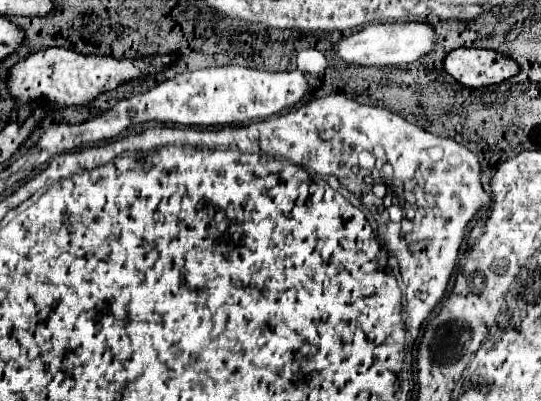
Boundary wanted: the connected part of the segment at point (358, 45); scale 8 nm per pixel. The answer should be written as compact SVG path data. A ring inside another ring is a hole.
M380 24L380 26L366 26L360 32L354 32L342 38L334 46L336 58L346 64L358 66L386 66L386 64L410 64L422 54L434 48L434 30L428 24Z

